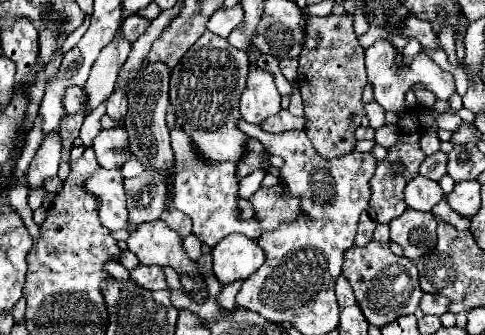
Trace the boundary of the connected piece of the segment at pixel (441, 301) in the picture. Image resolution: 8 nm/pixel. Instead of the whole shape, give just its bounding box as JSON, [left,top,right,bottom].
[420,293,448,315]

